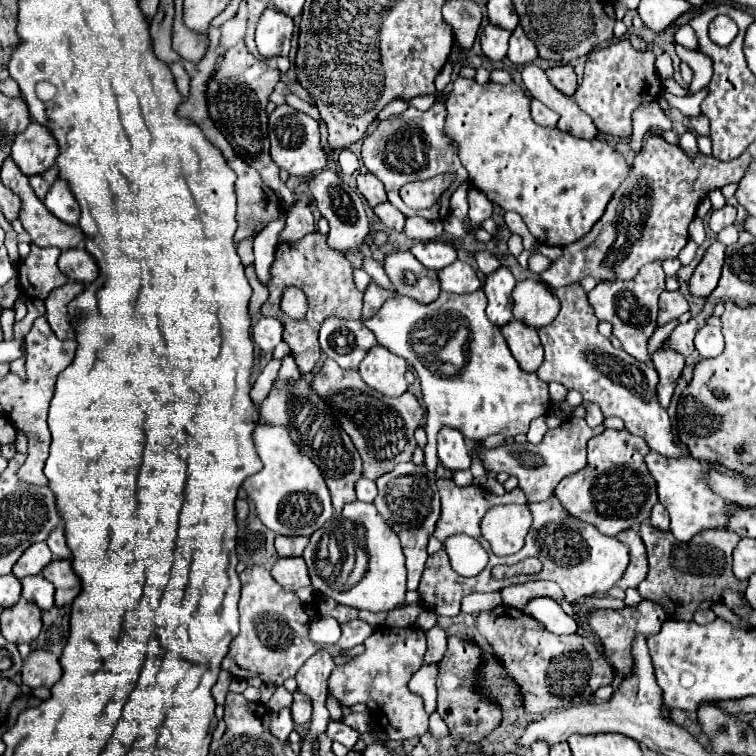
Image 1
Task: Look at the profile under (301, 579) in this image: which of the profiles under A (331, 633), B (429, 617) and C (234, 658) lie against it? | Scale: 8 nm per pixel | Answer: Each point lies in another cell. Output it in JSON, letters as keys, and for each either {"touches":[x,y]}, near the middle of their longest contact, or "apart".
{"A":"apart","B":"apart","C":{"touches":[280,584]}}

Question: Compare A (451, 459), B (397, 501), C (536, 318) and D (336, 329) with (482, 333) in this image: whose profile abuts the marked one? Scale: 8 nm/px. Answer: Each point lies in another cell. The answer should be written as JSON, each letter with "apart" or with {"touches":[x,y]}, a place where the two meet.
{"A":{"touches":[438,432]},"B":{"touches":[428,468]},"C":"apart","D":{"touches":[370,330]}}

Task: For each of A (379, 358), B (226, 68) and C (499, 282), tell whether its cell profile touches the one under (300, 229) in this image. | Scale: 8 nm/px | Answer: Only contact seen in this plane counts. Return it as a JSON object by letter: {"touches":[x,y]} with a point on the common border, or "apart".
{"A":"apart","B":{"touches":[291,203]},"C":"apart"}

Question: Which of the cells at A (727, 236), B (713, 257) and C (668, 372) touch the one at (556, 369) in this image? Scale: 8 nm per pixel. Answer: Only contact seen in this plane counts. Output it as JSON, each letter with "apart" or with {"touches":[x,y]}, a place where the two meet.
{"A":"apart","B":"apart","C":{"touches":[655,387]}}

